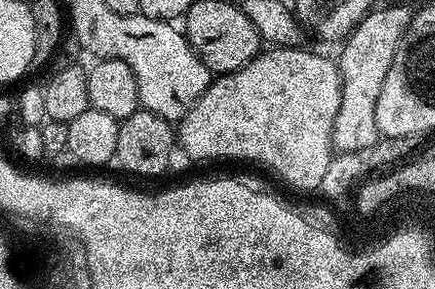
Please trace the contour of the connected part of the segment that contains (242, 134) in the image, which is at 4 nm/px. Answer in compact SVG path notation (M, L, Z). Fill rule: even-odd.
M279 46L276 48L262 49L261 53L255 55L243 68L239 68L230 74L214 77L209 86L203 92L194 106L187 112L187 116L181 119L175 130L175 138L181 146L193 158L230 158L233 162L258 162L269 170L274 170L283 181L297 190L316 191L326 175L328 164L332 161L335 151L333 149L333 125L335 116L339 112L341 103L341 71L337 69L337 63L331 57L324 58L313 50L305 50L301 46Z

